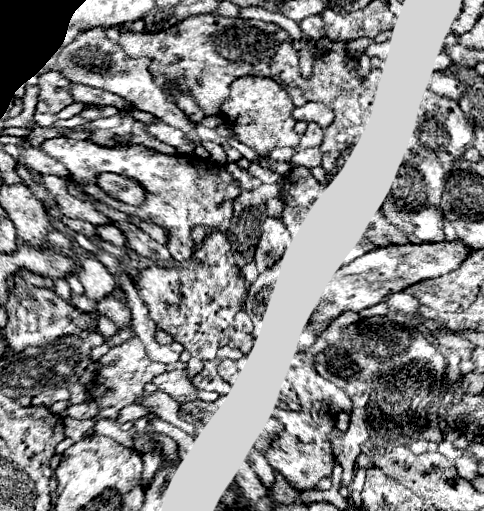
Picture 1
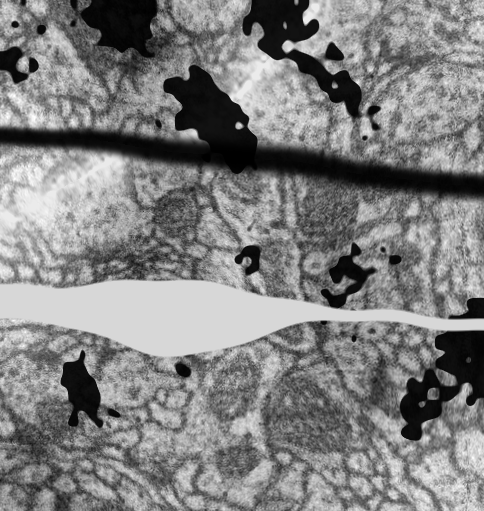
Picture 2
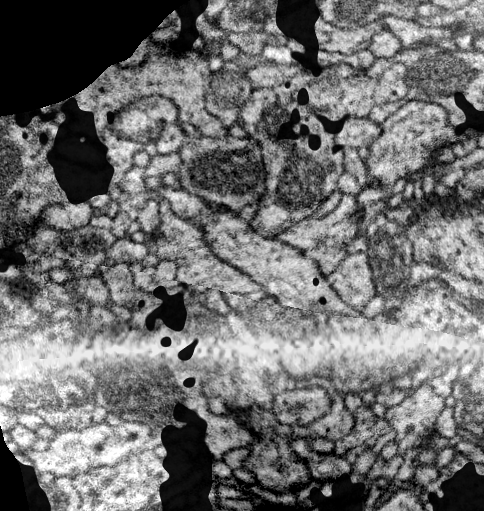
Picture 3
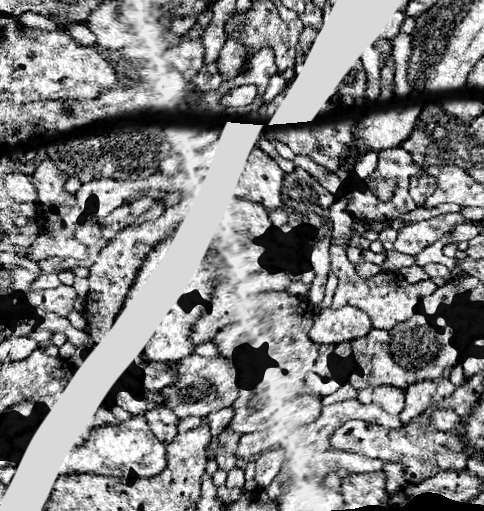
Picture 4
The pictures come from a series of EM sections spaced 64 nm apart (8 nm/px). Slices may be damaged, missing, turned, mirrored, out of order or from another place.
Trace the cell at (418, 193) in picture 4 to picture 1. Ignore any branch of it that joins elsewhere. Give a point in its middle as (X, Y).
(123, 188)

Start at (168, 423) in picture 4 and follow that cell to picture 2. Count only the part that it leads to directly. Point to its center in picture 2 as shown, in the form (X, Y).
(361, 487)

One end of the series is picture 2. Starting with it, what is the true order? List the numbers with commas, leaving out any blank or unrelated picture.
2, 1, 3, 4

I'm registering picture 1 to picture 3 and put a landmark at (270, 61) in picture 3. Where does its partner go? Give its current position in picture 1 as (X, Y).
(441, 71)

